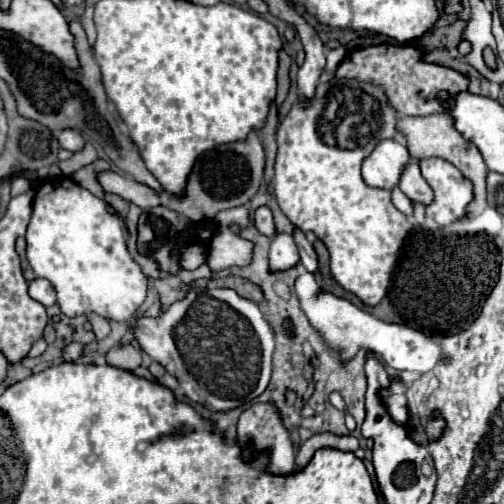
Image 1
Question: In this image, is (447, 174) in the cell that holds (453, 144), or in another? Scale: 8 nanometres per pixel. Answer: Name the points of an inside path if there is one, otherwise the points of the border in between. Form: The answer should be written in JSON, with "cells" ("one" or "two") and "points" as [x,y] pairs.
{"cells":"two","points":[[422,160],[429,157],[446,159],[455,167],[458,167],[459,171],[462,171],[463,175],[467,176],[467,179],[474,183]]}

